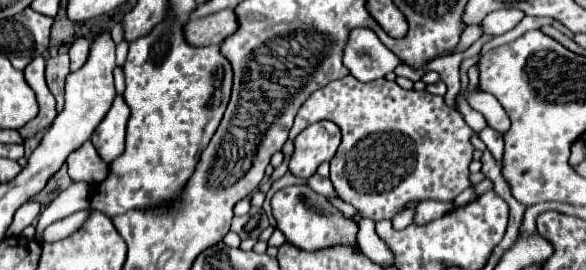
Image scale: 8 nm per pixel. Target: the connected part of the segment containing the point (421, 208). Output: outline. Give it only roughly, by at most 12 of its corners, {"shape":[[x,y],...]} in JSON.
{"shape":[[422,201],[416,223],[442,217],[454,205],[444,201]]}

